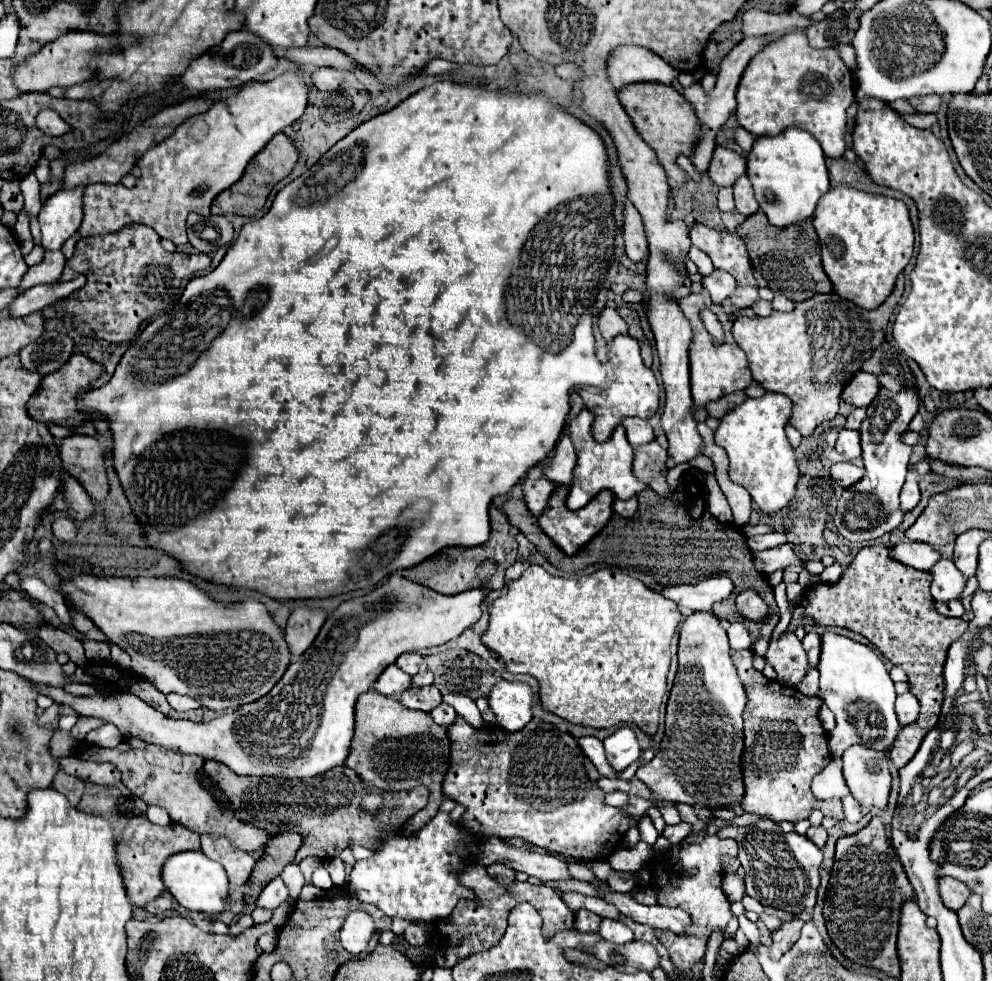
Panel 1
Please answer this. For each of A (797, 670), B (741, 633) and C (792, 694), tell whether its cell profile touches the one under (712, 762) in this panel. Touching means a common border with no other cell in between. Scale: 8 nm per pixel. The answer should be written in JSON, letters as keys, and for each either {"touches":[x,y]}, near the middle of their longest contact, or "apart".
{"A":"apart","B":{"touches":[728,641]},"C":{"touches":[743,723]}}

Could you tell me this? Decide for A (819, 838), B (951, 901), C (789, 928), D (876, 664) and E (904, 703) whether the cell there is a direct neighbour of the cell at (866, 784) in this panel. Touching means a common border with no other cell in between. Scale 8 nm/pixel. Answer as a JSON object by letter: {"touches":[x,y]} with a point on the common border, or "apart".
{"A":"apart","B":"apart","C":"apart","D":{"touches":[865,747]},"E":"apart"}

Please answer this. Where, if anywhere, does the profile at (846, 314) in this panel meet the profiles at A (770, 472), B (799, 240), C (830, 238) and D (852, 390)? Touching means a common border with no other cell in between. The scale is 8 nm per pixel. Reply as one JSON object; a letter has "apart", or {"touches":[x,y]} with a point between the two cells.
{"A":{"touches":[787,397]},"B":{"touches":[813,295]},"C":{"touches":[860,305]},"D":{"touches":[848,383]}}

